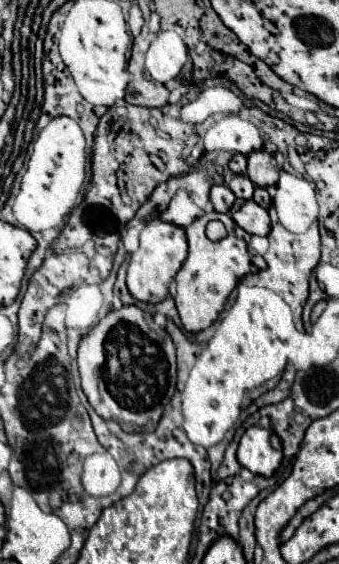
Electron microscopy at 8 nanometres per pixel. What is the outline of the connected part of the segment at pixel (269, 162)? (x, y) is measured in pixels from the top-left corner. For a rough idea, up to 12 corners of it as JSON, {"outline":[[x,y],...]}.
{"outline":[[265,149],[253,151],[247,175],[255,185],[277,183],[281,169]]}

